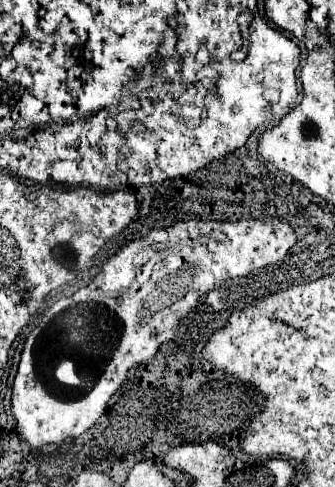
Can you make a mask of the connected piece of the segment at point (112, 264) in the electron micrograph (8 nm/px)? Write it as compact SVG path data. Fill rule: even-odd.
M243 219L243 221L179 221L167 229L155 229L141 239L125 244L117 252L107 252L108 242L99 251L93 267L89 272L96 274L91 283L80 287L76 292L66 296L62 287L47 293L39 308L47 311L41 323L29 333L25 349L21 353L19 371L13 383L11 411L17 419L17 433L29 447L41 447L45 443L61 443L65 439L75 439L83 431L95 425L95 421L107 409L111 393L119 389L119 385L127 379L127 371L137 367L157 355L157 349L175 339L177 327L183 319L187 319L193 309L199 305L201 297L213 291L217 285L241 279L241 277L259 277L263 269L277 265L285 259L289 249L295 245L297 237L291 225L273 219L259 221ZM83 339L97 353L109 353L99 357L83 357ZM59 359L71 359L81 377L81 387L65 387L57 379L53 379L53 367Z

